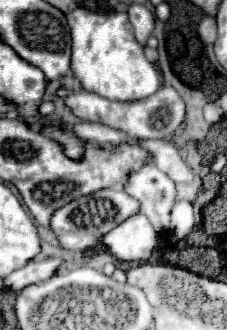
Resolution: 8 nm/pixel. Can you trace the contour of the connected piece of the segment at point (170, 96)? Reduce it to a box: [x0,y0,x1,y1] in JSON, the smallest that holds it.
[58,87,186,139]

